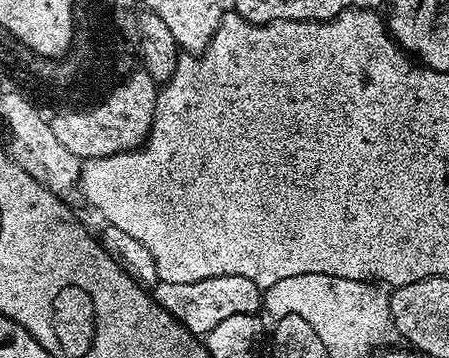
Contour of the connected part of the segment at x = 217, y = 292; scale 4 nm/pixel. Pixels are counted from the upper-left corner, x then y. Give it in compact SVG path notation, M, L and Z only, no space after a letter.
M227 275L226 277L212 277L199 279L195 283L171 283L158 280L152 286L153 301L163 311L167 311L188 333L204 335L211 331L221 320L231 315L260 314L263 309L263 291L251 279L243 279L243 275Z

